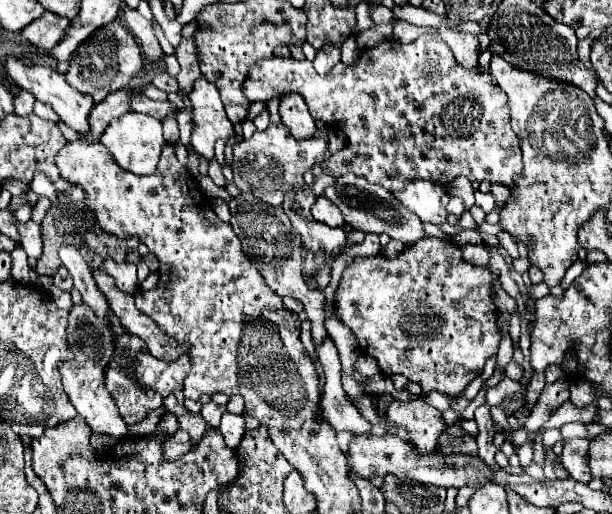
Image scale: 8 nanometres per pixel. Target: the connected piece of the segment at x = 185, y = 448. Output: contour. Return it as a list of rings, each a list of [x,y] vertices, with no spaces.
[[[177,430],[177,434],[169,434],[167,438],[163,438],[163,456],[167,460],[177,460],[179,456],[187,454],[191,450],[191,442],[187,438],[187,434],[183,434],[183,430]]]

